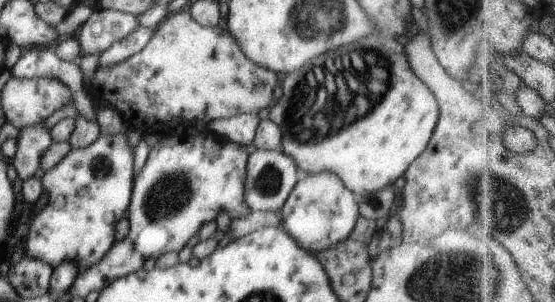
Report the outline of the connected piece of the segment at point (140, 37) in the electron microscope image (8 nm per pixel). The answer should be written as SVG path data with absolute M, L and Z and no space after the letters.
M137 27L131 34L119 40L119 42L115 42L109 50L102 52L97 66L99 68L107 68L107 66L113 66L113 64L125 62L127 58L131 58L133 54L141 52L147 46L153 33L154 30L151 30L151 28Z

